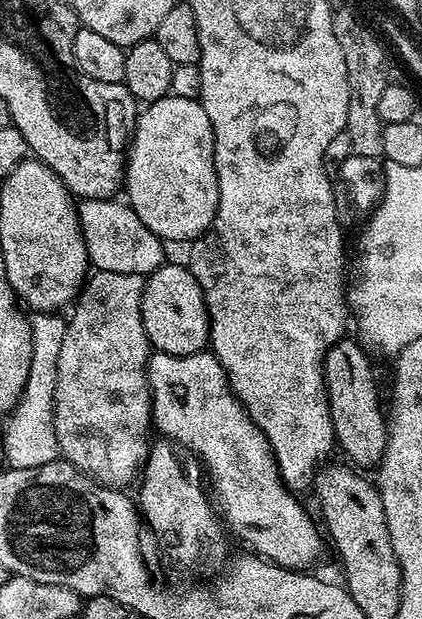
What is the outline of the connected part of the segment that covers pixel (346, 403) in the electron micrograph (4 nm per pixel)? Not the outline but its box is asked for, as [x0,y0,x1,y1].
[324,338,388,466]

